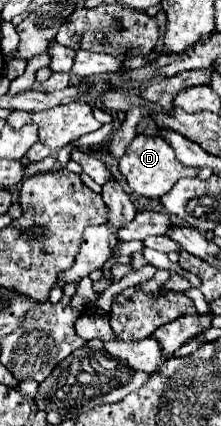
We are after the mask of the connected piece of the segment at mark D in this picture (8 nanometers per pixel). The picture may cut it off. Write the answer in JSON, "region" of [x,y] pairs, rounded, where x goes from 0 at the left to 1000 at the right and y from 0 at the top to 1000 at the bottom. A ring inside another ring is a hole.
{"region":[[[615,317],[597,326],[597,336],[579,340],[561,369],[543,373],[543,406],[570,415],[588,444],[643,462],[733,462],[751,458],[787,430],[824,415],[860,415],[869,397],[824,387],[796,364],[787,350],[733,326],[733,322],[688,322],[688,317]]]}

